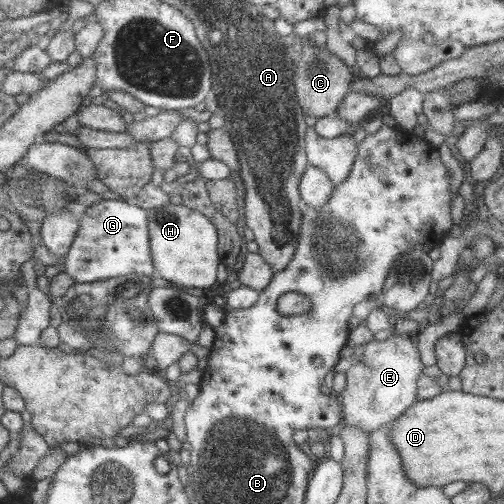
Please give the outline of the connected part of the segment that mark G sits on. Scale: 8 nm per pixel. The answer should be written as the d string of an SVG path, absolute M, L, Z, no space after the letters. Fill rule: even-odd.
M120 198L102 199L80 214L80 228L72 241L65 269L76 283L89 283L134 273L151 276L154 272L147 210Z

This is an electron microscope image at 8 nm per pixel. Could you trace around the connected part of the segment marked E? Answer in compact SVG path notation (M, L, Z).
M394 334L383 341L373 339L363 345L364 354L346 372L347 384L338 394L343 421L341 426L357 427L372 433L393 424L410 406L417 402L418 380L423 374L415 335Z

